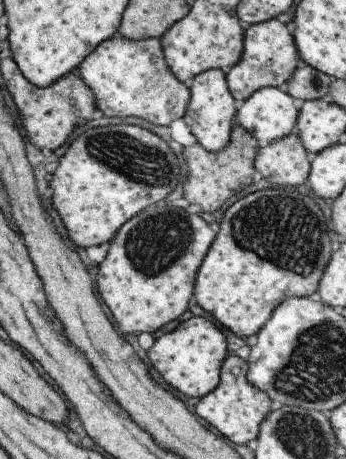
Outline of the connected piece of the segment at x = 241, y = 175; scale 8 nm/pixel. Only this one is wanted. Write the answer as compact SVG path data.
M234 122L231 129L231 142L219 152L209 152L199 143L194 146L186 146L183 150L183 158L187 164L187 179L183 180L183 192L185 202L199 204L203 212L215 212L221 208L226 200L229 200L236 192L241 192L249 184L258 179L255 170L255 156L261 147L257 136L245 130L239 123Z

